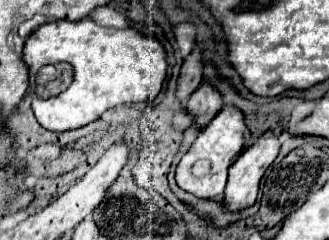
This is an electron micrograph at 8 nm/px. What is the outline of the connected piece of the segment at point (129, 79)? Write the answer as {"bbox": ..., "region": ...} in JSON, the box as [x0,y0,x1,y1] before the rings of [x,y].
{"bbox":[22,18,168,132],"region":[[[90,18],[42,24],[24,42],[22,62],[26,62],[30,74],[36,74],[46,64],[68,62],[72,64],[74,78],[72,84],[54,98],[42,100],[32,94],[34,116],[46,130],[66,132],[94,122],[110,108],[146,102],[162,90],[168,68],[164,54],[166,52],[160,42],[154,42],[132,28],[102,28]]]}

